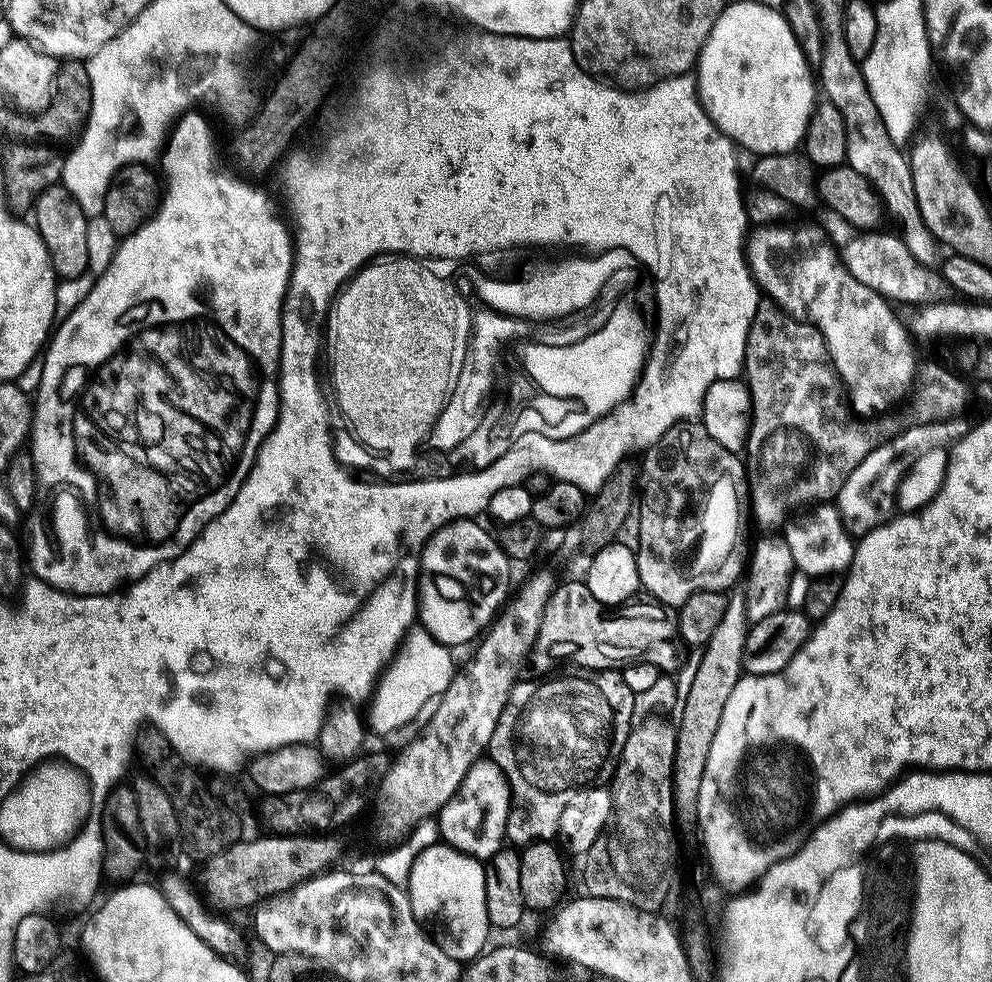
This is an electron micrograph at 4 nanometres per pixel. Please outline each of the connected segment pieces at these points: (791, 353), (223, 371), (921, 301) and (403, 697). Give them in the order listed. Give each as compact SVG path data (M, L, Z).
M762 302L750 322L748 337L746 338L746 350L744 351L744 366L742 369L743 379L748 386L748 393L752 395L752 425L748 431L748 447L746 449L746 496L752 499L752 516L764 528L783 529L789 523L793 514L799 513L803 504L807 506L819 506L825 502L835 501L836 495L842 490L842 482L850 478L850 470L870 454L870 450L876 447L878 437L868 432L864 424L848 417L849 405L846 403L846 392L842 387L842 379L836 372L832 363L832 355L828 352L828 343L820 333L815 323L806 320L796 320L790 313L771 302Z
M188 114L181 117L166 141L166 147L162 152L162 161L164 160L164 172L168 175L168 184L166 180L166 187L162 192L162 203L156 209L156 214L149 218L137 232L133 232L131 236L123 237L119 241L116 253L107 270L104 271L103 275L97 277L93 289L90 290L85 300L77 306L70 316L59 321L54 335L49 339L42 352L44 362L42 366L42 382L37 386L34 393L34 413L32 416L32 431L30 433L30 451L38 477L38 507L31 513L33 516L28 520L26 564L27 567L28 564L32 567L31 575L35 579L45 580L49 586L58 589L60 592L72 592L76 596L107 596L110 592L123 589L129 582L140 579L154 566L158 566L167 560L174 560L178 554L182 554L188 549L190 542L194 542L194 538L199 535L202 529L207 528L211 520L215 519L218 514L222 514L222 510L226 510L226 506L230 506L230 502L238 494L242 482L248 477L248 471L252 469L253 462L256 461L256 452L260 449L260 443L268 437L268 432L275 426L276 418L280 414L280 386L278 383L280 375L280 343L282 342L280 314L284 310L284 296L288 293L288 279L292 273L294 240L290 235L289 225L283 219L280 221L272 213L272 204L268 201L268 196L262 189L255 188L255 183L249 182L250 184L247 184L246 181L239 180L239 175L227 176L224 172L215 172L216 148L212 145L212 134L209 126L196 115Z
M868 230L863 234L856 234L856 237L842 248L842 259L854 274L854 278L858 278L863 285L870 286L888 302L897 300L900 304L927 306L953 299L954 289L944 277L943 271L914 258L914 254L899 235L891 236L888 232L880 231Z
M422 626L410 628L375 683L370 696L370 708L368 712L366 710L369 729L371 731L373 729L378 734L388 734L412 721L428 701L431 703L444 693L456 673L456 665L454 666L454 660L450 652L451 649L447 645L438 643Z

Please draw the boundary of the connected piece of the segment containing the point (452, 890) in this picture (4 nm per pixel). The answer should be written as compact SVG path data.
M445 842L430 845L408 871L406 891L414 918L450 958L471 962L485 951L490 925L486 914L485 865Z

